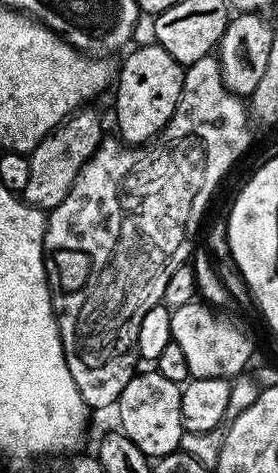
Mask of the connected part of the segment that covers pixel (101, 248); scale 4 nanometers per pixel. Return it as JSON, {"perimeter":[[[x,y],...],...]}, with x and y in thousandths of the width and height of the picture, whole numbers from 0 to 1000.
{"perimeter":[[[763,114],[723,123],[709,131],[669,137],[637,233],[622,233],[622,249],[608,249],[594,268],[525,304],[475,309],[442,302],[424,292],[403,292],[403,296],[374,292],[356,304],[356,315],[320,334],[320,342],[306,342],[291,368],[277,368],[248,410],[234,410],[234,427],[219,427],[201,440],[169,448],[155,543],[162,545],[169,594],[183,607],[183,636],[212,683],[227,738],[248,765],[248,791],[263,791],[263,808],[277,808],[277,825],[291,825],[291,841],[313,852],[317,865],[385,863],[396,854],[399,860],[424,856],[435,825],[450,825],[450,816],[464,816],[464,808],[493,793],[486,770],[504,767],[493,706],[507,698],[507,681],[522,672],[522,664],[536,664],[536,655],[550,655],[550,647],[565,647],[583,636],[594,603],[604,600],[622,571],[637,571],[637,562],[676,556],[673,539],[687,533],[701,488],[712,486],[716,471],[730,465],[730,446],[741,444],[745,429],[755,427],[759,412],[773,406],[773,395],[799,385],[802,370],[885,326],[888,311],[903,304],[903,262],[910,264],[910,254],[896,243],[896,228],[878,205],[845,201],[809,182],[784,116]]]}

